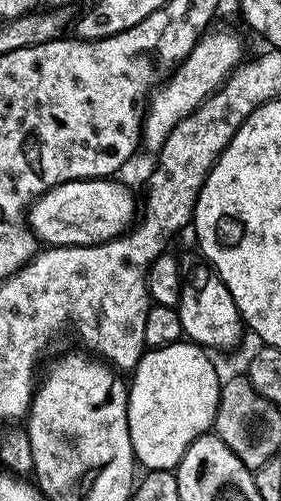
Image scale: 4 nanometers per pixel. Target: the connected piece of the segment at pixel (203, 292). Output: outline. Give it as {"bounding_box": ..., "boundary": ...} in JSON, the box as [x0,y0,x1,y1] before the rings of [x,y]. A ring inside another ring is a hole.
{"bounding_box":[176,264,243,351],"boundary":[[[208,264],[181,265],[181,297],[176,303],[181,320],[182,334],[190,342],[206,351],[213,349],[233,349],[241,341],[243,322],[231,291],[221,282],[221,277]]]}

